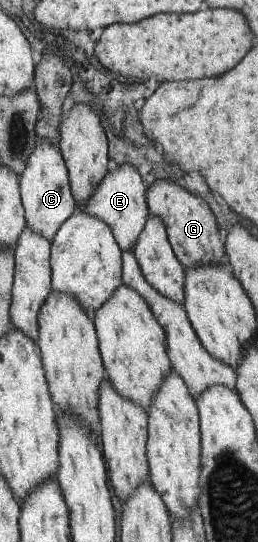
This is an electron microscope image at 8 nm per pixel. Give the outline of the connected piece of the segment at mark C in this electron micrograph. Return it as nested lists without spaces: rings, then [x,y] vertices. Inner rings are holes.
[[[39,141],[36,150],[29,155],[27,167],[20,176],[20,199],[23,201],[24,212],[27,213],[27,228],[49,241],[60,231],[61,225],[77,212],[68,165],[65,164],[60,149],[49,141]]]

